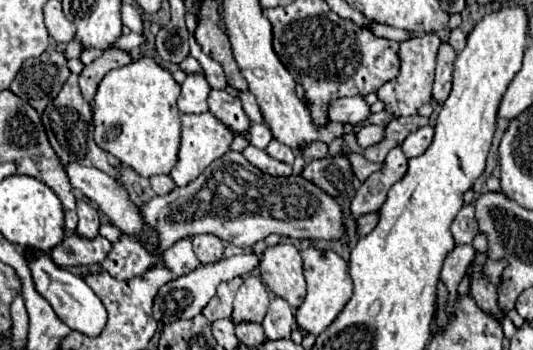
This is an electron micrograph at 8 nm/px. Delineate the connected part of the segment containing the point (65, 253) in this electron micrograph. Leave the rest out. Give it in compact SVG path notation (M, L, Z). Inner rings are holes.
M70 236L70 238L66 238L66 246L58 244L56 248L52 248L44 254L48 254L56 266L70 268L70 266L98 264L108 254L108 248L110 248L110 242L102 236L96 236L96 238Z

